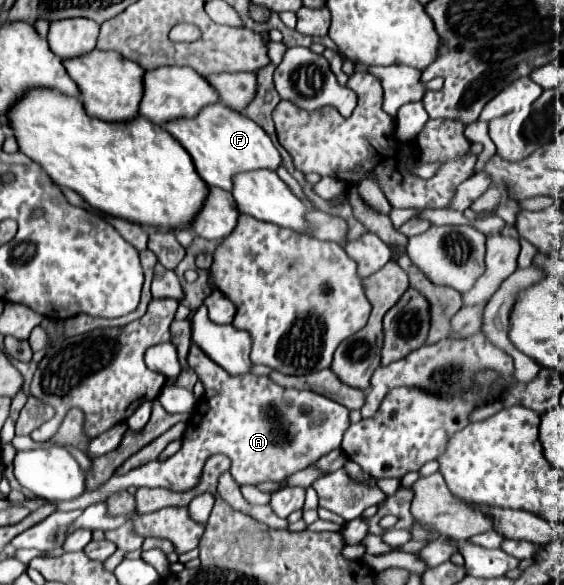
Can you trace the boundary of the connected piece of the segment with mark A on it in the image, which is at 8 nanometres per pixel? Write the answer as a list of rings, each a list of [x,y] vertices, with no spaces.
[[[191,346],[187,362],[199,374],[205,386],[205,398],[187,422],[181,450],[165,462],[149,462],[123,476],[115,474],[103,486],[85,492],[81,498],[57,502],[57,510],[85,510],[93,502],[105,502],[111,494],[127,490],[129,486],[163,486],[177,492],[189,490],[199,482],[203,462],[213,454],[229,456],[231,474],[241,486],[267,480],[281,482],[311,466],[323,454],[339,448],[345,430],[351,426],[345,406],[311,390],[283,388],[269,380],[269,376],[229,376],[219,364],[207,358],[199,346]]]

